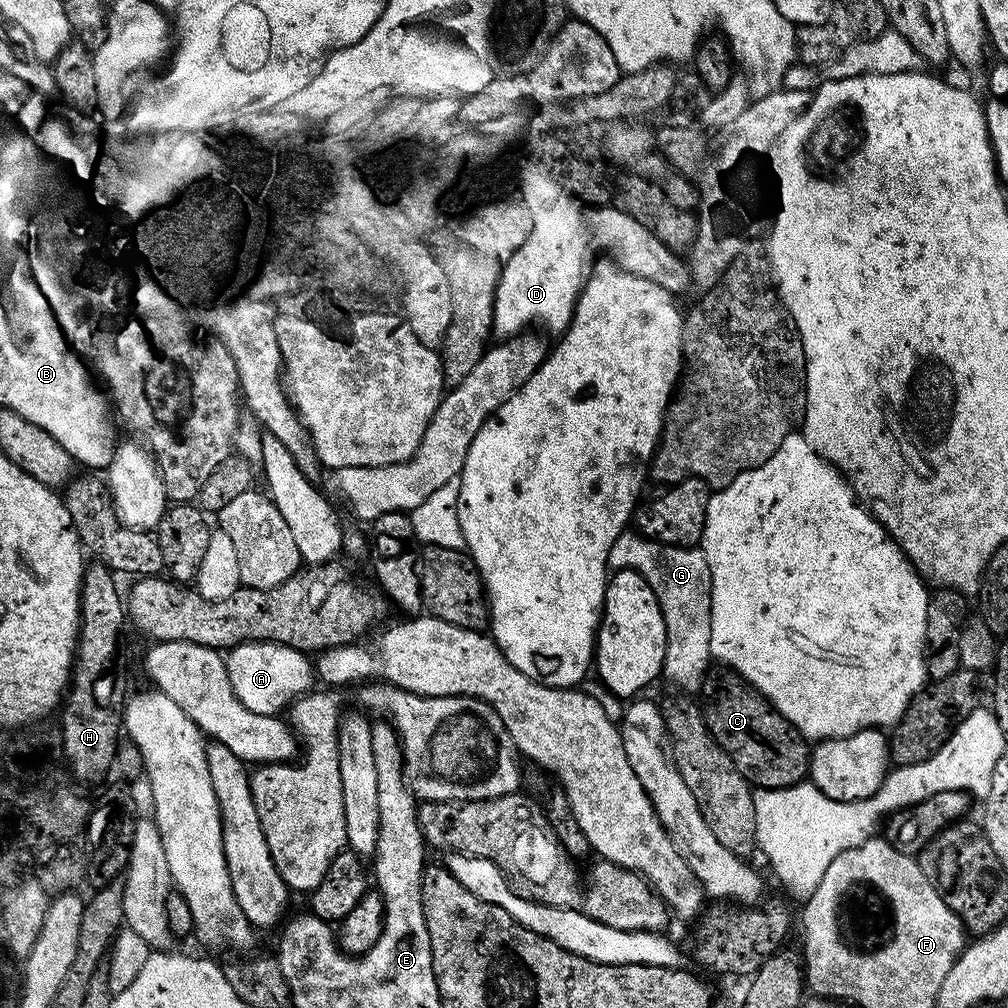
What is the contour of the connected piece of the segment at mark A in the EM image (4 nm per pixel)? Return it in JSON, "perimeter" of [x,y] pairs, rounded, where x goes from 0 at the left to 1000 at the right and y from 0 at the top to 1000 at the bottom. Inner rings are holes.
{"perimeter":[[[250,635],[247,639],[225,644],[222,665],[234,694],[244,704],[261,710],[278,710],[282,701],[283,705],[311,682],[311,656],[295,643],[279,639]]]}

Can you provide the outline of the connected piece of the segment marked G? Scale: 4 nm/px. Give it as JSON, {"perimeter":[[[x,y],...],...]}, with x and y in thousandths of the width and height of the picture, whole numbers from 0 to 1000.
{"perimeter":[[[620,526],[605,542],[603,551],[604,564],[627,563],[649,585],[649,593],[653,593],[653,601],[657,605],[657,613],[661,617],[661,653],[659,654],[658,674],[663,674],[675,687],[693,688],[700,678],[698,670],[702,667],[702,659],[706,655],[704,645],[704,593],[706,578],[704,577],[704,562],[700,562],[698,545],[693,542],[674,544],[668,540],[654,540],[643,532],[636,532],[634,527]]]}

